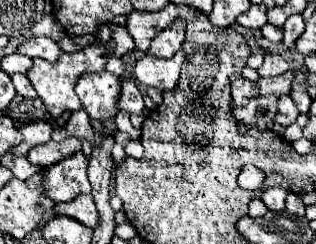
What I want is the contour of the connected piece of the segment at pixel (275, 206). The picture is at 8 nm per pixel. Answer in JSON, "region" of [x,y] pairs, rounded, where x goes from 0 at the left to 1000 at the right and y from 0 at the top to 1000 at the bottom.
{"region":[[[854,766],[835,783],[835,799],[823,807],[835,824],[835,840],[854,857],[854,865],[892,865],[899,857],[899,816],[905,816],[911,783],[892,775],[892,766]]]}

